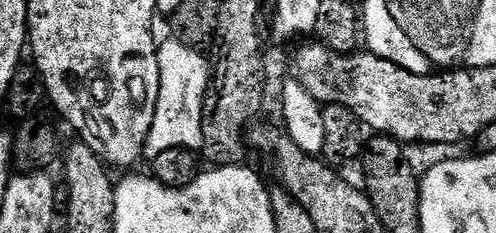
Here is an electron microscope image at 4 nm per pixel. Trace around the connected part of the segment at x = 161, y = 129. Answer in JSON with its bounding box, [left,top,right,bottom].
[144,36,212,160]

